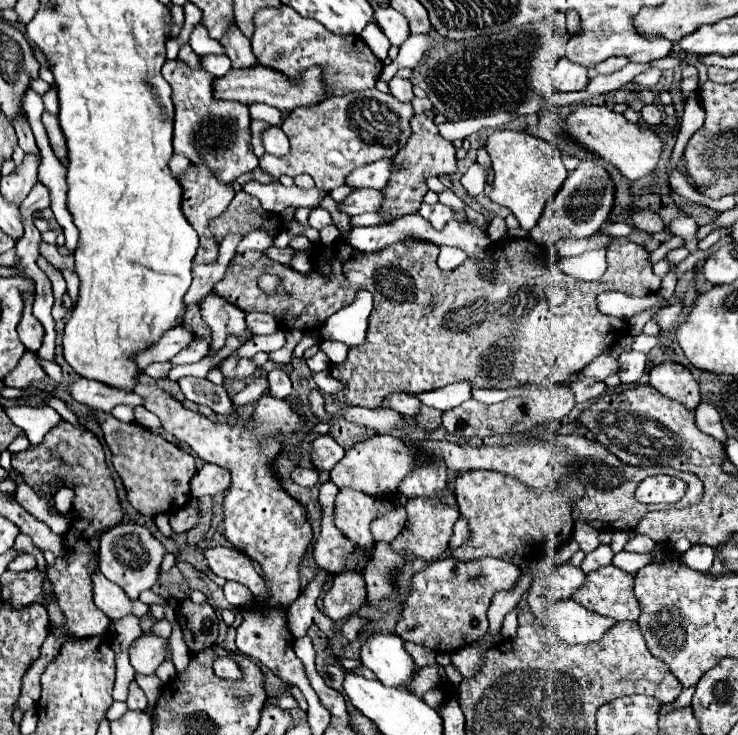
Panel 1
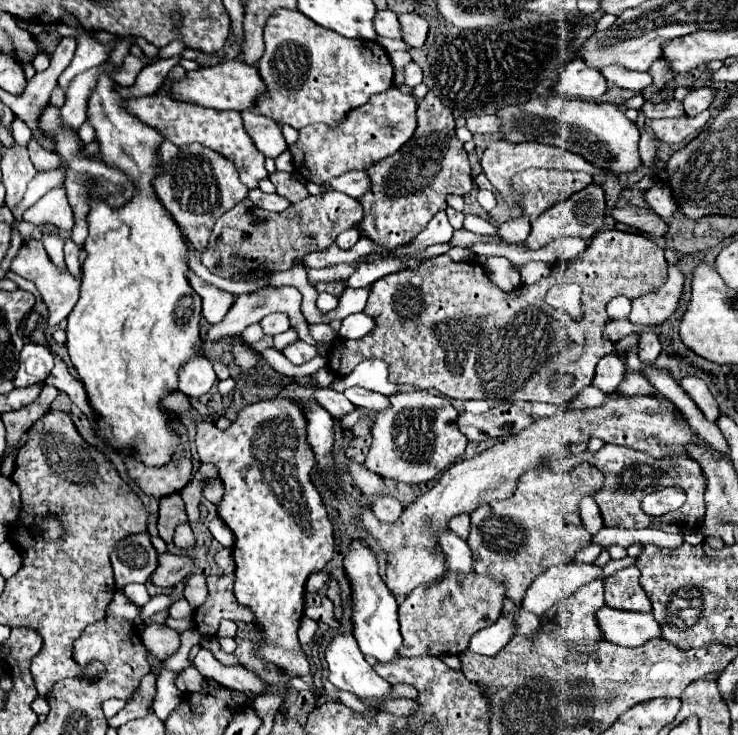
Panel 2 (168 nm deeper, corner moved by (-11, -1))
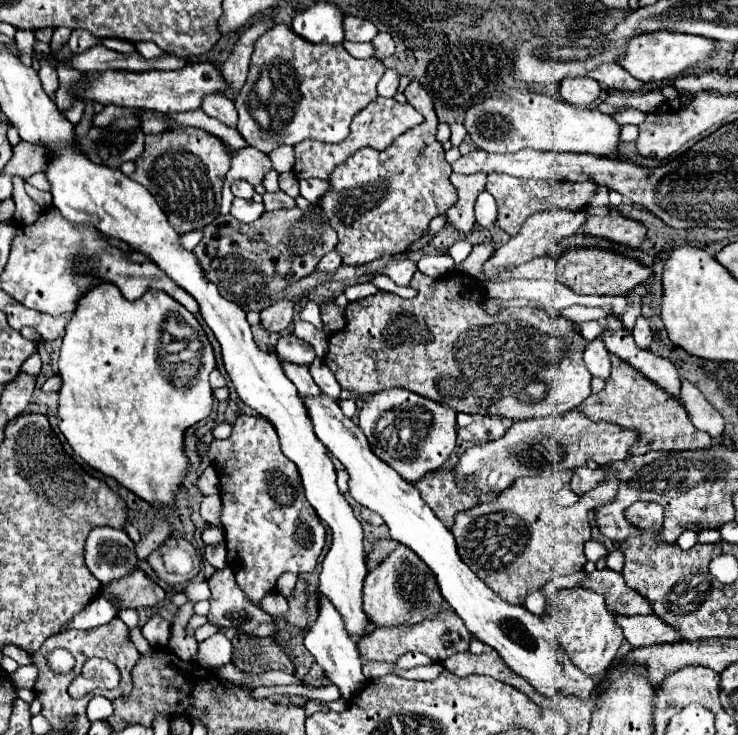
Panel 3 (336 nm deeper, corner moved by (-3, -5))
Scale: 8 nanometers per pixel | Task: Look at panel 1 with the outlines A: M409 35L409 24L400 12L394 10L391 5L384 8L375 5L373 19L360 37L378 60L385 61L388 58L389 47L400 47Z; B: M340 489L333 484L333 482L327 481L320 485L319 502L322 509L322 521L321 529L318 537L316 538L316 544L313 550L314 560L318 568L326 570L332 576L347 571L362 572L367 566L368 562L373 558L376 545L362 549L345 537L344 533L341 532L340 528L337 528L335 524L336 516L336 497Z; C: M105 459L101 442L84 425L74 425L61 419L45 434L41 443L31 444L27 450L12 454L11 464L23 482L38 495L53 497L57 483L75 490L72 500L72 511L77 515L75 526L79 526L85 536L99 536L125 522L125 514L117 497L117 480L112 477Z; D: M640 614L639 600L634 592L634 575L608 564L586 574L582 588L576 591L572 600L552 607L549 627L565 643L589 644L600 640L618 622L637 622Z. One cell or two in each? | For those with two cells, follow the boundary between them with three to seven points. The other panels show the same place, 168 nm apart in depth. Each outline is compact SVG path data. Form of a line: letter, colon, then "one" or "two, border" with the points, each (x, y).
A: two, border (373, 20), (381, 32), (391, 44)
B: one
C: one
D: two, border (572, 600), (602, 615), (612, 617), (617, 622)

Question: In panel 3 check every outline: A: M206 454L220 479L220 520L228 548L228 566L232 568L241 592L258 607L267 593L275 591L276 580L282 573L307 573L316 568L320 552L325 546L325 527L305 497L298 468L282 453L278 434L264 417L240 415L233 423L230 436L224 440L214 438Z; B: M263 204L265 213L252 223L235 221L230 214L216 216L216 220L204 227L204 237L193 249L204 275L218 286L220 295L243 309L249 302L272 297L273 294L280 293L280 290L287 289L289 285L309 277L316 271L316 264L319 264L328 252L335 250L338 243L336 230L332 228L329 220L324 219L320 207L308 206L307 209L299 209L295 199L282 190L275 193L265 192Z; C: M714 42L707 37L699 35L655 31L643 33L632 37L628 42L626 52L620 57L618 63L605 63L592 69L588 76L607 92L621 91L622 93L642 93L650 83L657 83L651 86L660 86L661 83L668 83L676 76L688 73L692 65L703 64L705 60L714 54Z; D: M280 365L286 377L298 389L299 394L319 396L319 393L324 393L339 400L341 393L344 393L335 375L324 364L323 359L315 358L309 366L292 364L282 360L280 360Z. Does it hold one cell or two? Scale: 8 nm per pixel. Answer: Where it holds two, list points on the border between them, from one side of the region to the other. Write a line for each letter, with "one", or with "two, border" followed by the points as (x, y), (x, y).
A: one
B: two, border (295, 206), (280, 208), (265, 211)
C: two, border (616, 63), (631, 74), (646, 86)
D: two, border (309, 366), (308, 370), (311, 378), (321, 392)

